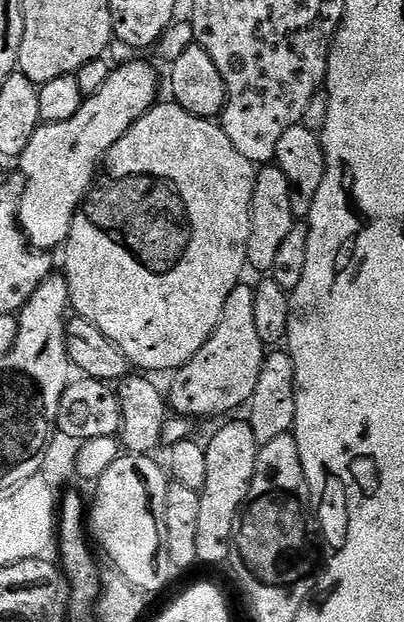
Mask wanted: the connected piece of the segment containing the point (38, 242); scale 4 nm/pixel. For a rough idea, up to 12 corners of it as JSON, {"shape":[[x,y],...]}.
{"shape":[[149,63],[110,70],[21,155],[17,219],[60,248],[110,149],[158,102]]}

